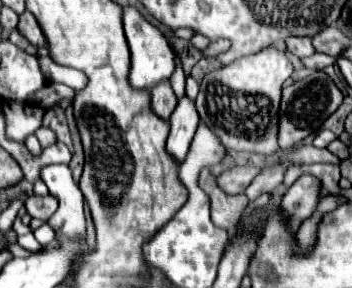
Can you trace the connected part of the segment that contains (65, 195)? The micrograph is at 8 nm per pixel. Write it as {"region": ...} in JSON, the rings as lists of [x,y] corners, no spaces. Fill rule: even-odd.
{"region":[[[69,164],[45,166],[41,170],[41,180],[47,184],[49,192],[59,200],[59,208],[49,220],[55,232],[63,236],[85,234],[85,200],[79,190],[79,184],[73,180]]]}

